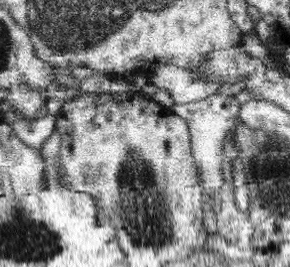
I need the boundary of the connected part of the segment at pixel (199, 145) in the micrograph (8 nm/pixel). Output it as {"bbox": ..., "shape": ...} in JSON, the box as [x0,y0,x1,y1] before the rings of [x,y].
{"bbox":[170,94,242,207],"shape":[[[212,94],[200,101],[193,101],[190,103],[174,103],[170,107],[170,110],[179,115],[182,119],[185,119],[188,123],[188,128],[191,136],[191,148],[192,153],[196,162],[196,167],[199,173],[199,182],[201,188],[203,189],[203,195],[210,199],[210,204],[212,207],[212,197],[214,196],[214,191],[220,189],[220,187],[226,185],[224,180],[224,174],[222,174],[222,159],[224,158],[224,141],[231,139],[232,132],[240,123],[239,115],[242,107],[242,103],[236,101],[236,97],[230,95],[217,95]]]}

